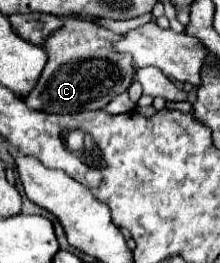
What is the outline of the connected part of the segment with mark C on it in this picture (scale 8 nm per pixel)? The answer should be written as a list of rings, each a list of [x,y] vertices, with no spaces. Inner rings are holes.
[[[68,19],[66,25],[46,41],[44,49],[50,59],[34,87],[34,93],[26,95],[24,101],[46,113],[78,113],[106,107],[116,95],[130,87],[136,75],[132,57],[112,49],[118,39],[122,39],[122,35],[116,35],[96,23]]]

